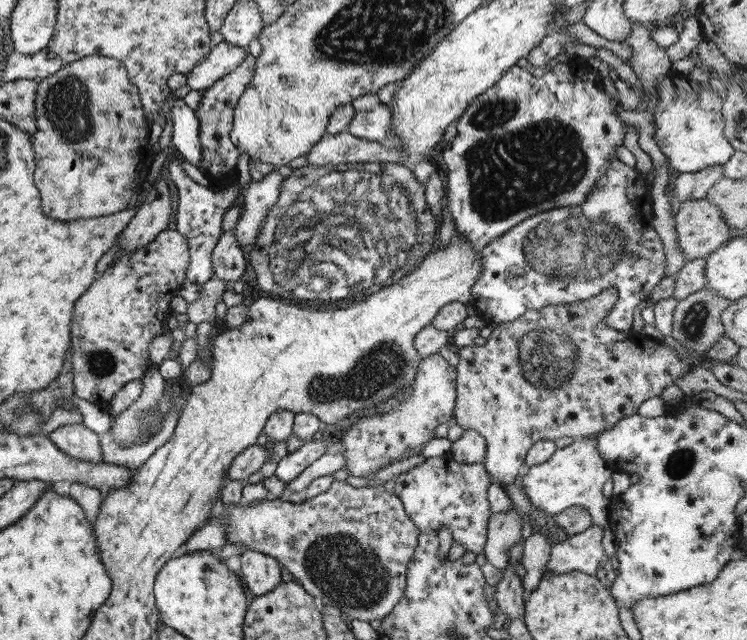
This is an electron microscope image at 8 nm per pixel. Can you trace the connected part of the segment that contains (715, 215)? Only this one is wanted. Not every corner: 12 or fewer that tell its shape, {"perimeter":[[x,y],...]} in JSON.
{"perimeter":[[686,199],[673,216],[686,261],[729,241],[719,208]]}

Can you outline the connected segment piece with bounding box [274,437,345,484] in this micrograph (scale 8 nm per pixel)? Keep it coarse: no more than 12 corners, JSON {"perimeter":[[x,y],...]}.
{"perimeter":[[304,442],[277,462],[274,475],[287,484],[322,454],[345,451],[343,442]]}

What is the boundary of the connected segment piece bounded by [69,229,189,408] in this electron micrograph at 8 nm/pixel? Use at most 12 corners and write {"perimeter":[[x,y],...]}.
{"perimeter":[[175,230],[74,302],[74,395],[106,408],[151,364],[189,263]]}

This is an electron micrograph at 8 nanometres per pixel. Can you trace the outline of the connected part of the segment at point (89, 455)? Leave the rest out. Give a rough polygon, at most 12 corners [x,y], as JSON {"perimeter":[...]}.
{"perimeter":[[83,423],[47,437],[71,458],[103,462],[97,434]]}

